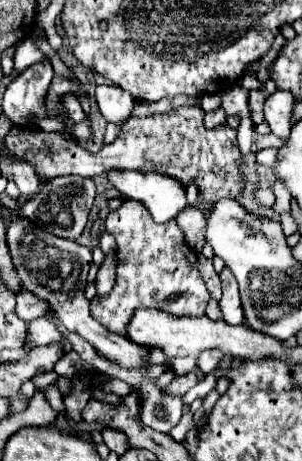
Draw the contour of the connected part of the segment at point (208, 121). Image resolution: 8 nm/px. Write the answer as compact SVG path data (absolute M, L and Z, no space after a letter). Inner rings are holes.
M217 108L217 110L211 110L211 112L205 112L205 118L203 118L203 126L209 130L209 128L215 128L219 126L221 122L225 122L227 114L223 108Z

